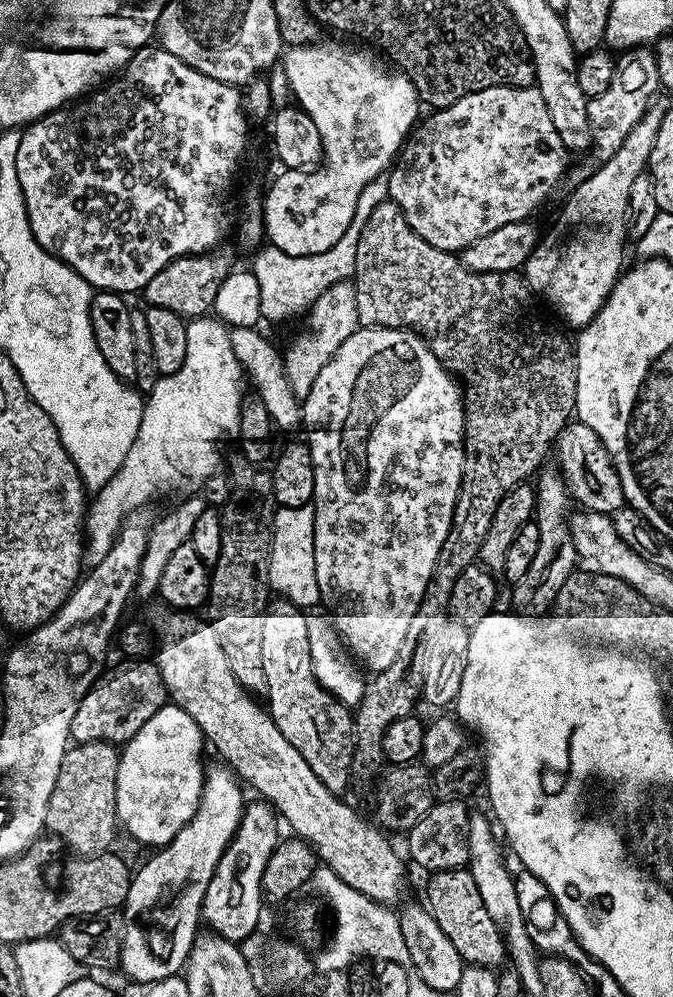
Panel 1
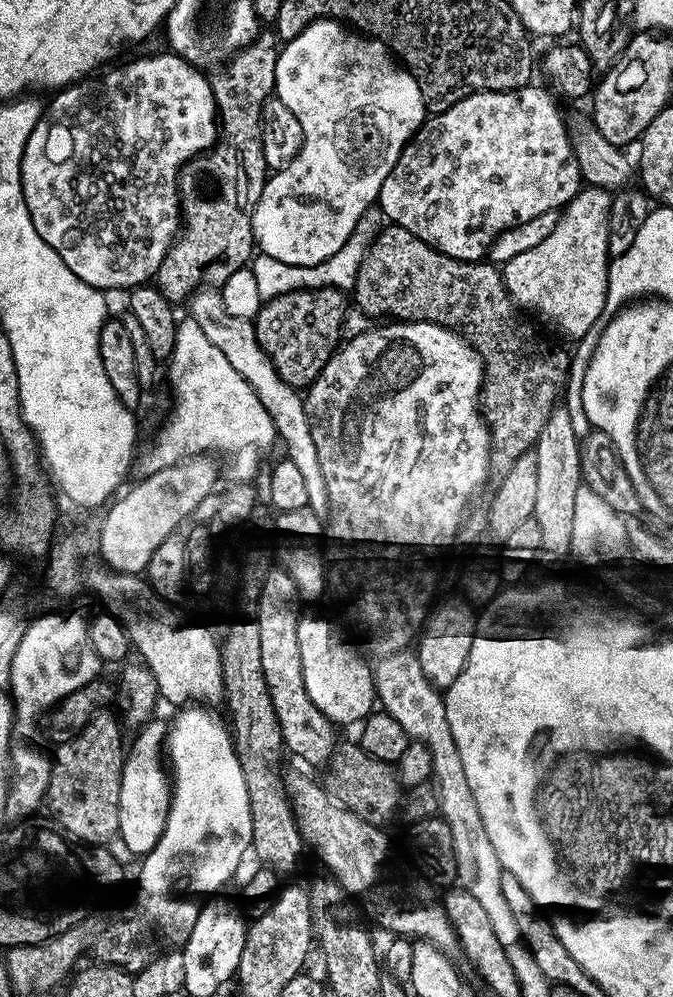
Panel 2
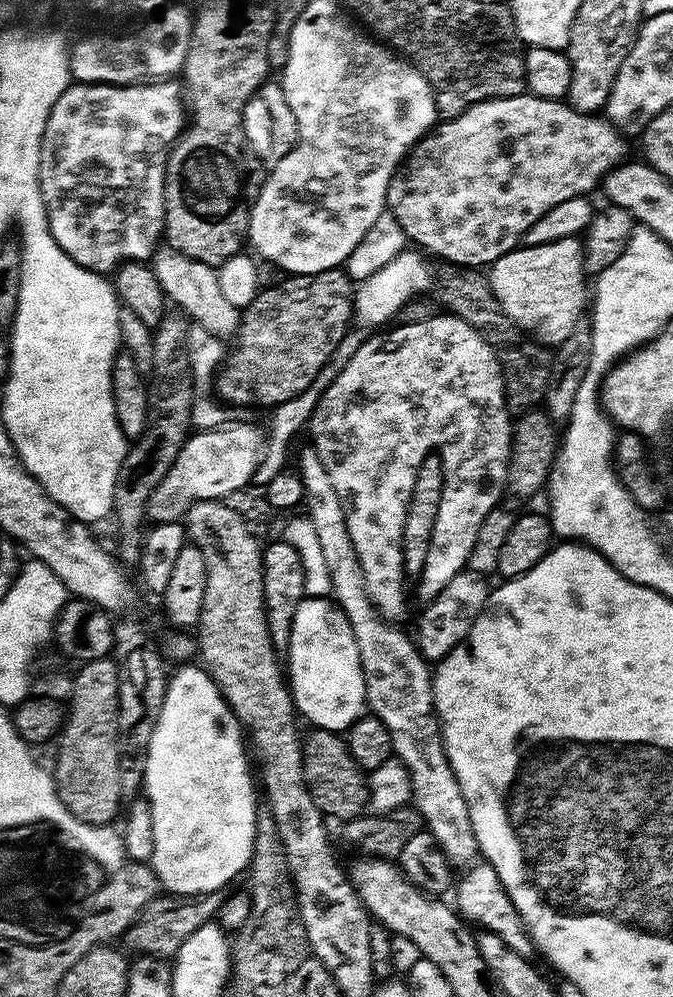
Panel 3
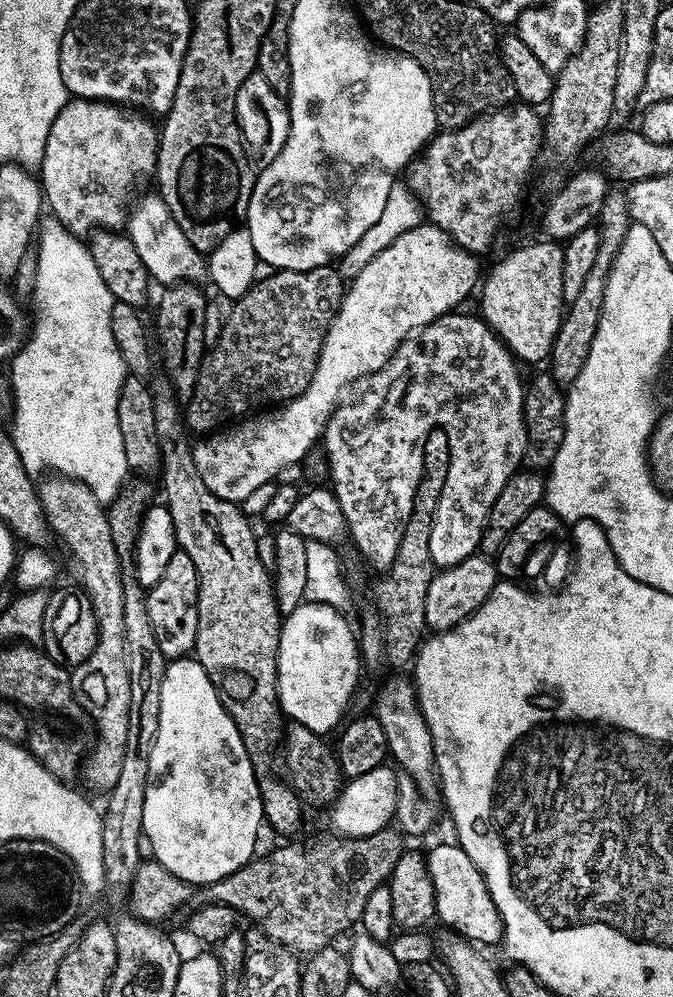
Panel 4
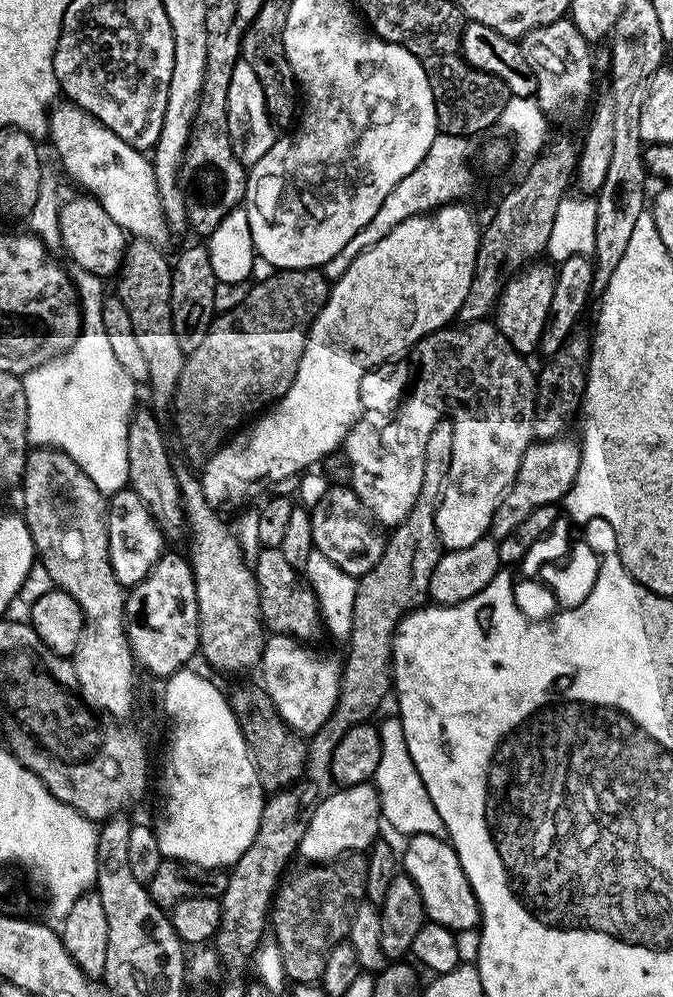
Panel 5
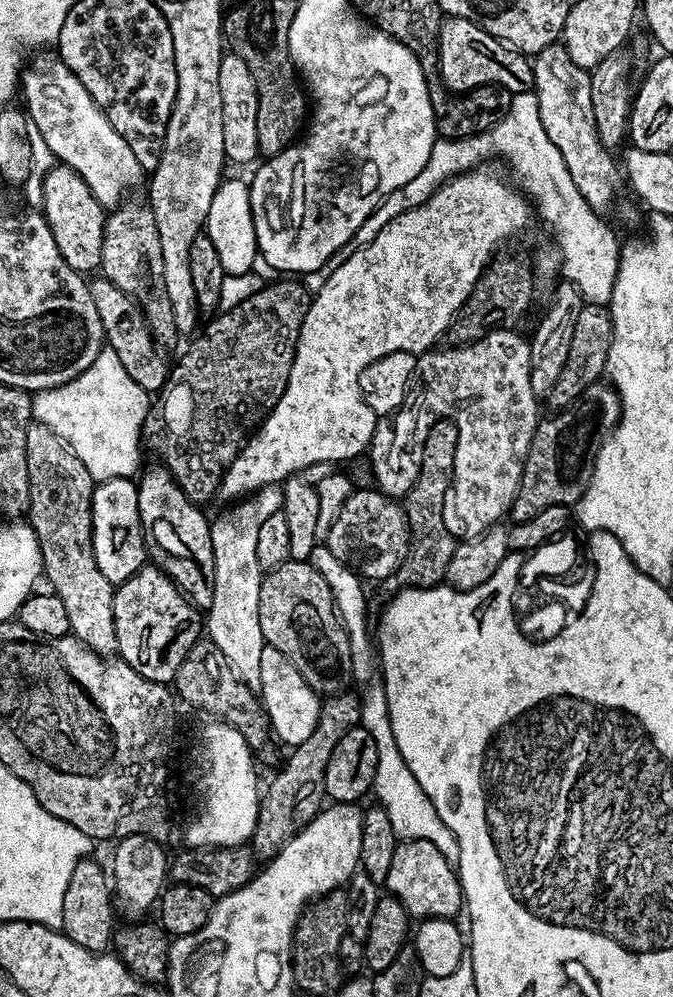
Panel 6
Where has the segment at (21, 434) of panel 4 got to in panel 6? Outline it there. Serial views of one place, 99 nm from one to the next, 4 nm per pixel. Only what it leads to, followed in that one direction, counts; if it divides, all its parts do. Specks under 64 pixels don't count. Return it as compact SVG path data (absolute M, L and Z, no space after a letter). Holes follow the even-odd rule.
M105 346L94 358L94 362L85 372L78 374L70 382L45 392L37 392L32 396L32 415L35 423L50 426L54 434L64 439L82 458L86 470L90 470L93 481L113 480L114 478L132 478L141 471L140 464L140 431L144 428L144 419L148 416L148 400L150 393L142 390L130 374L126 374L126 366L114 350Z

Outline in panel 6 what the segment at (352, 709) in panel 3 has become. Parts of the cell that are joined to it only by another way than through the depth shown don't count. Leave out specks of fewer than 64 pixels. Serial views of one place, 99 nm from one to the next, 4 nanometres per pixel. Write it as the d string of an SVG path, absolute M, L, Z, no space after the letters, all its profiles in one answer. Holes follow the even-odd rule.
M264 647L262 650L262 670L260 671L260 682L258 695L263 703L264 712L268 715L271 731L287 746L295 746L306 742L310 738L314 726L318 722L320 713L321 697L298 674L298 670L278 650Z

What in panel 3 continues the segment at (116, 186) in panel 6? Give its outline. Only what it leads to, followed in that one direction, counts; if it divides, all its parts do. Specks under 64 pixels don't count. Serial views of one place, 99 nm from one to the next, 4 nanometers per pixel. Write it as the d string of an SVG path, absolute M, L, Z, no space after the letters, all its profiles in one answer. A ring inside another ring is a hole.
M167 246L157 247L151 257L150 266L162 286L165 297L177 304L179 311L192 324L210 330L210 334L221 338L235 337L240 329L241 309L230 306L230 301L223 296L222 286L218 283L218 271L213 265L203 264L194 258L186 258L178 250Z

